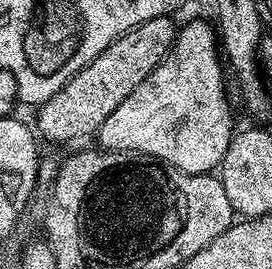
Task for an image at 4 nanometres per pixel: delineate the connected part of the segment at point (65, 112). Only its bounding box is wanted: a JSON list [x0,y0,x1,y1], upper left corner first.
[36,16,178,144]

